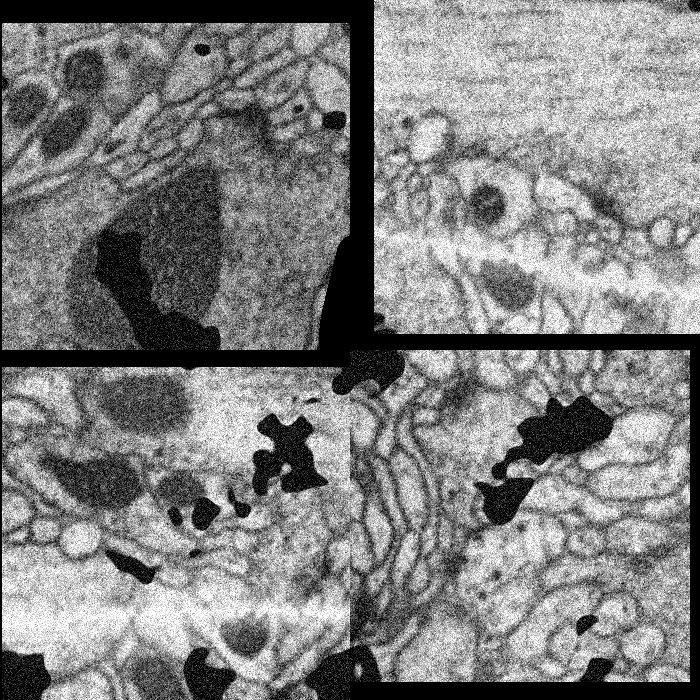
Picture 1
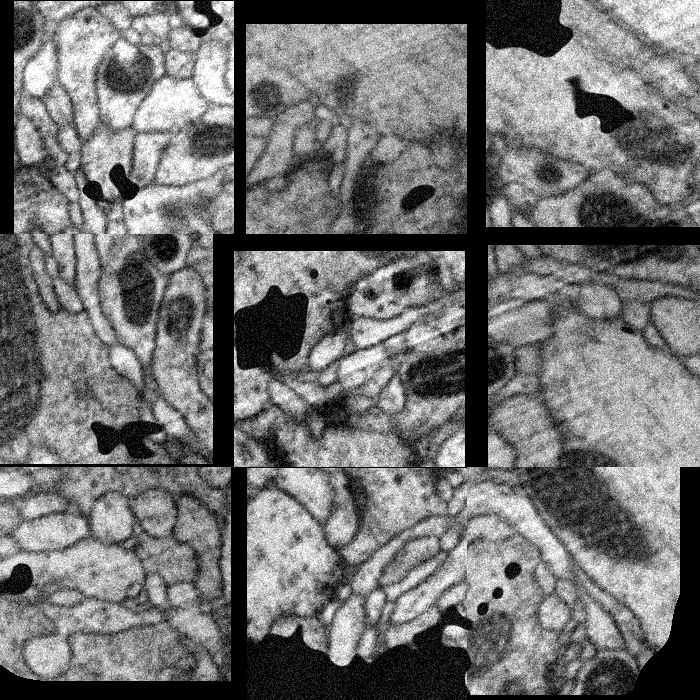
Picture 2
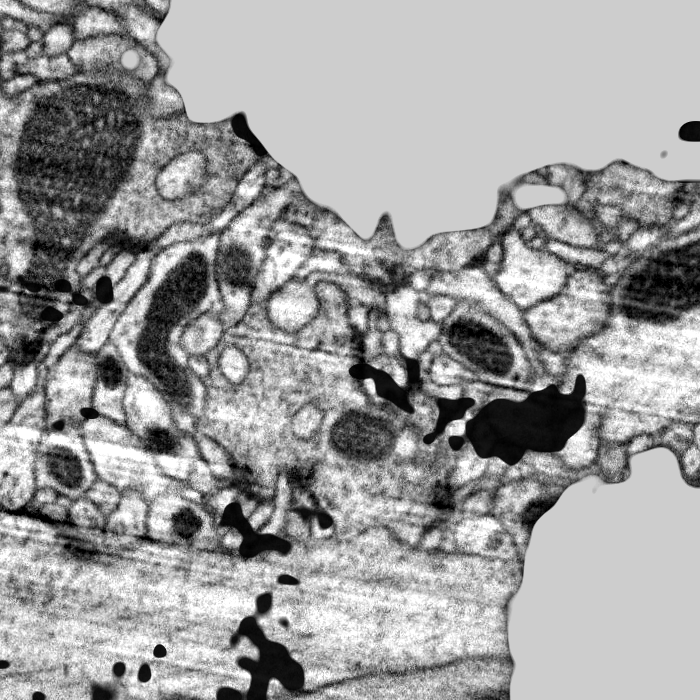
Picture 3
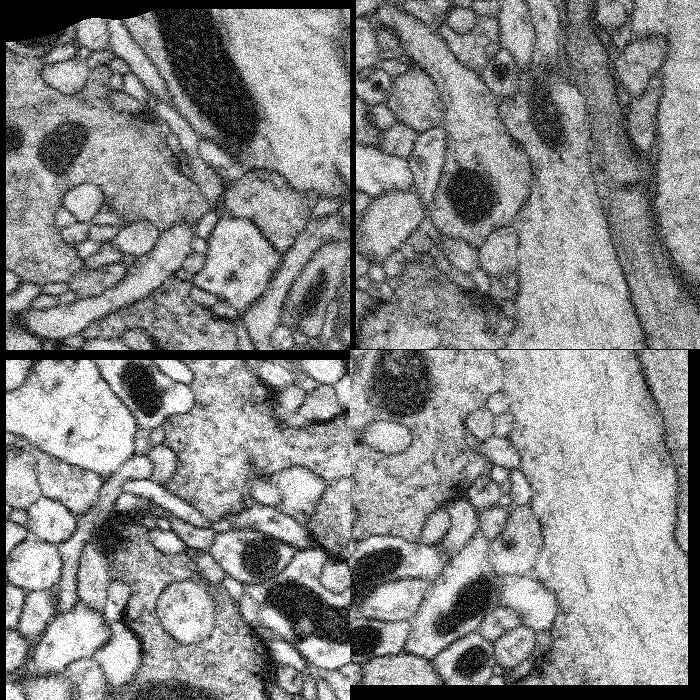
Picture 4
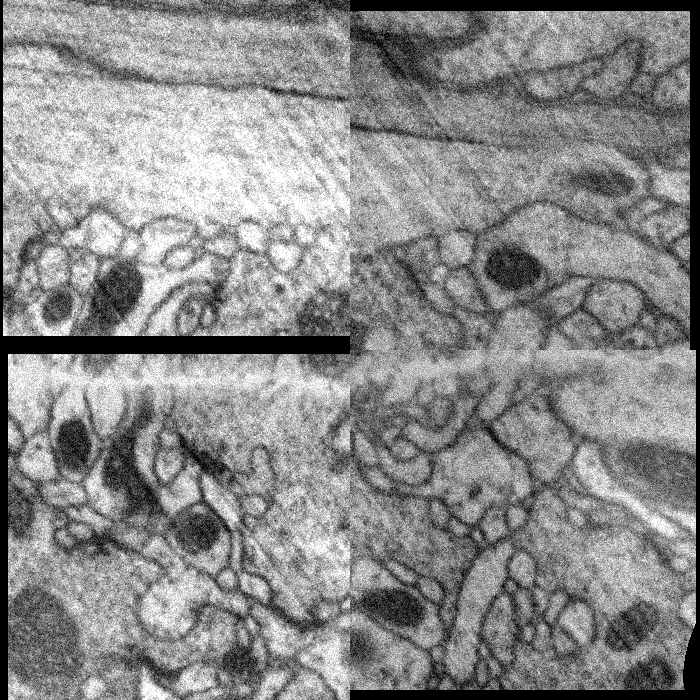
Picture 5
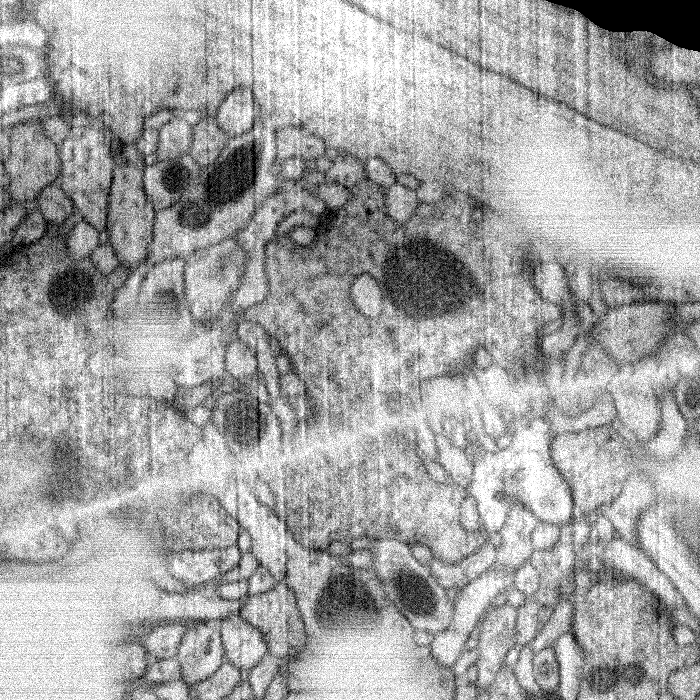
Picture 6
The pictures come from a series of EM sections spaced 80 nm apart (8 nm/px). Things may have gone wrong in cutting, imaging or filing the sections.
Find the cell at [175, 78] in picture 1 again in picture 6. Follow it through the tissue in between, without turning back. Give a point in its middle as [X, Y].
[130, 220]

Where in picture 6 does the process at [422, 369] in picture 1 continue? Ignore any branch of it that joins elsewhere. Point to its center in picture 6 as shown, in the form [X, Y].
[525, 473]

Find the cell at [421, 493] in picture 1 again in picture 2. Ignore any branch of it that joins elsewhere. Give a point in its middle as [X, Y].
[415, 551]

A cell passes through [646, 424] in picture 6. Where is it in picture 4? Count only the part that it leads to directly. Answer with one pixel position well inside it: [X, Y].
[376, 172]

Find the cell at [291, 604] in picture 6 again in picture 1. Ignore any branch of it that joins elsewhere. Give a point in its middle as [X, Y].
[573, 603]

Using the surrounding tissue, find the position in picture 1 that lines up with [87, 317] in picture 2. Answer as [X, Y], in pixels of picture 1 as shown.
[97, 171]

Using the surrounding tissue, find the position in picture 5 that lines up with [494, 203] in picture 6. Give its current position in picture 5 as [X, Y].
[361, 250]

